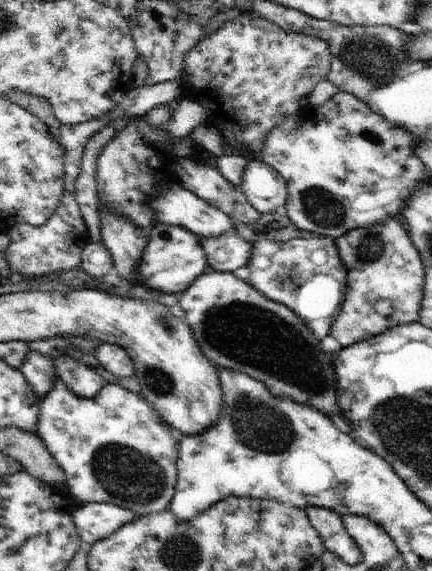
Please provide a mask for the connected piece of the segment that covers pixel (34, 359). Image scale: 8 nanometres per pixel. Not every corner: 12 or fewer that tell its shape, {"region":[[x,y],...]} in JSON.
{"region":[[30,350],[18,368],[38,399],[57,376],[53,360]]}

